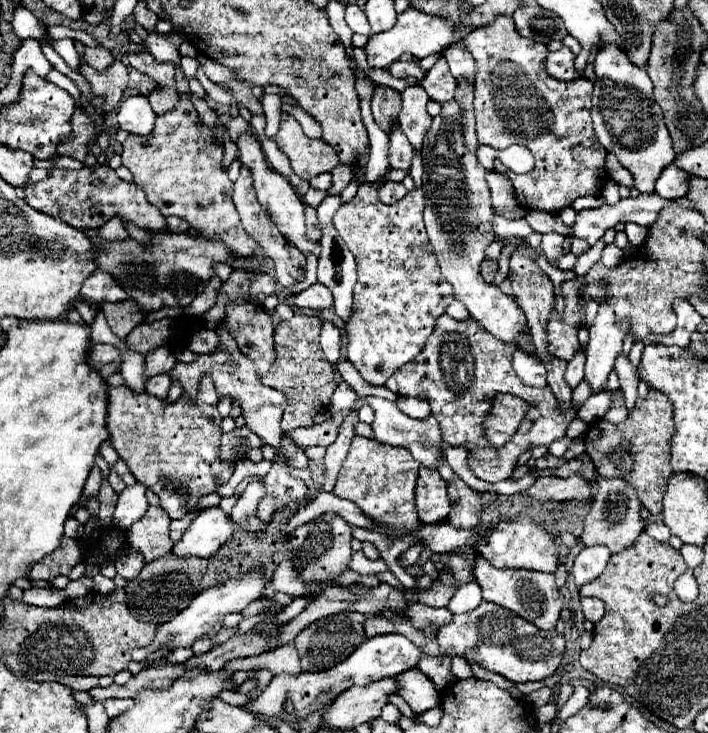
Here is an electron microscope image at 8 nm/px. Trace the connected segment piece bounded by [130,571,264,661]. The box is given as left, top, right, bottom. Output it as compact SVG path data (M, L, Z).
M252 571L252 573L242 573L238 575L238 579L230 579L226 581L224 585L218 585L218 587L210 587L206 591L202 591L198 597L194 597L194 601L184 609L180 611L172 621L168 623L162 623L156 631L156 637L150 645L146 647L136 647L130 651L132 655L132 661L144 661L148 655L160 651L160 649L170 649L170 651L176 651L180 647L192 647L192 643L206 635L208 631L212 631L212 627L222 621L226 615L230 613L240 613L248 603L252 603L254 599L258 599L264 591L264 579L258 571Z

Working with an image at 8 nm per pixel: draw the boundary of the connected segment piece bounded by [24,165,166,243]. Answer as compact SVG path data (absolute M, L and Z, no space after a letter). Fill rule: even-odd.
M94 165L94 167L82 167L80 171L72 169L32 169L32 175L28 183L24 185L24 201L42 213L48 213L52 217L58 217L66 221L68 225L80 229L80 227L100 227L110 217L120 215L124 219L126 231L130 237L134 237L140 243L148 241L148 235L152 231L164 231L164 215L146 201L146 195L140 187L134 183L122 181L114 169L108 165Z

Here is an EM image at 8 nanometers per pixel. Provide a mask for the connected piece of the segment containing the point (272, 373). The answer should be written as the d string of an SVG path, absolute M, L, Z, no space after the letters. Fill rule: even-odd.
M294 315L290 321L280 321L274 329L274 347L278 357L272 369L262 377L262 383L268 387L276 387L288 399L288 407L282 417L284 431L314 425L314 417L328 411L330 397L336 389L330 363L320 351L318 329L320 319L314 319L312 315Z

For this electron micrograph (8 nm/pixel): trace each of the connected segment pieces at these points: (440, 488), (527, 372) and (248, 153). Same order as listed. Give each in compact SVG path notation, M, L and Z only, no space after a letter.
M420 467L416 483L416 509L420 521L436 523L446 519L450 511L450 501L446 495L446 483L438 471Z
M518 349L514 353L512 365L514 365L514 371L524 385L528 385L528 387L548 387L546 371L544 371L544 365L538 357L528 357L522 349Z
M240 135L236 139L236 145L238 145L238 159L244 167L248 167L250 175L252 175L252 185L256 189L256 195L258 195L258 201L260 205L268 211L268 215L272 217L272 221L276 223L276 227L280 229L280 233L286 237L288 243L296 245L302 253L314 253L314 255L320 255L320 243L314 243L314 241L308 241L306 239L306 225L304 225L304 203L300 199L300 195L294 191L294 187L290 185L290 181L286 177L282 177L280 173L276 173L274 169L268 167L268 161L264 159L264 153L262 153L262 147L260 143L256 141L254 135Z

